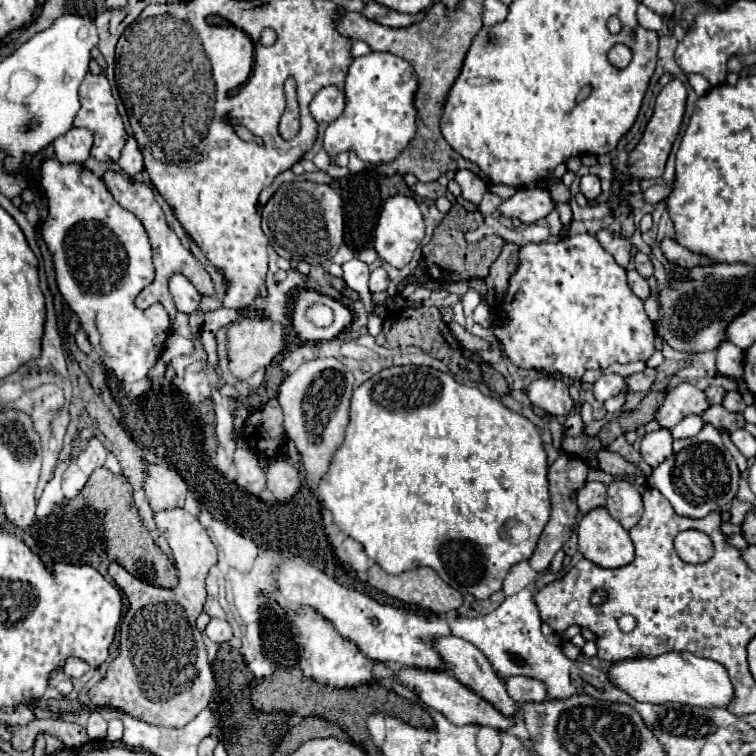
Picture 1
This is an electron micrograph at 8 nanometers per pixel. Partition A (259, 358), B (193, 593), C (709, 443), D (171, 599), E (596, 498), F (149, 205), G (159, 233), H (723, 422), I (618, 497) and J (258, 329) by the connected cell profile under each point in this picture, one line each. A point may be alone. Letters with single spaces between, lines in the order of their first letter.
A J
B D
C
E
F G
H
I

